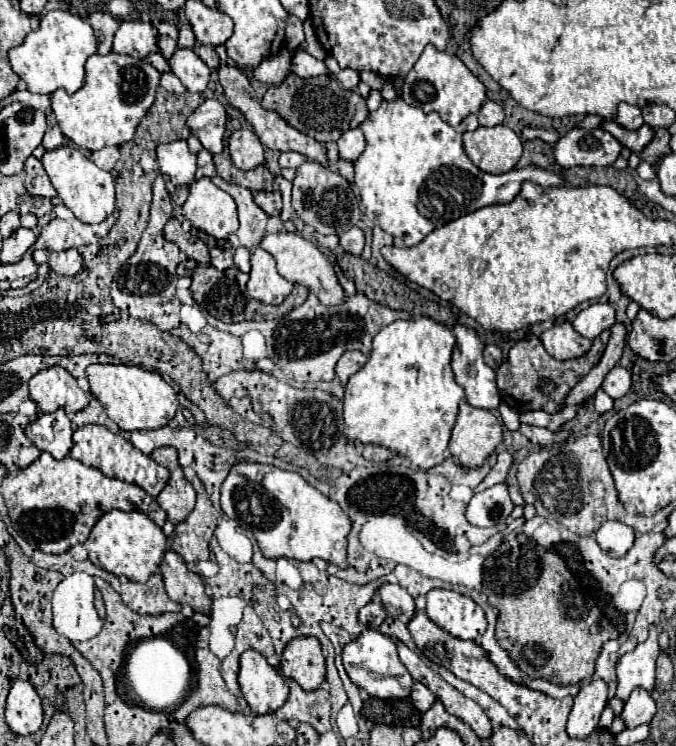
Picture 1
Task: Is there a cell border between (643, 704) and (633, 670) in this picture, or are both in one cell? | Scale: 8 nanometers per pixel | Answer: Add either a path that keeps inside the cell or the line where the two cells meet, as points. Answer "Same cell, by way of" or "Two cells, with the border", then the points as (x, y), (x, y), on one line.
Two cells, with the border (625, 701), (630, 697), (630, 694), (637, 687), (642, 687), (643, 689), (652, 692)

